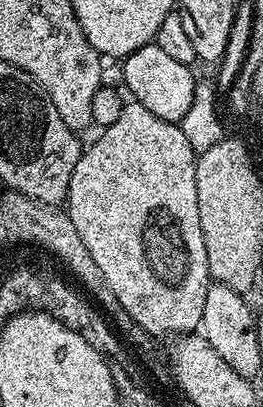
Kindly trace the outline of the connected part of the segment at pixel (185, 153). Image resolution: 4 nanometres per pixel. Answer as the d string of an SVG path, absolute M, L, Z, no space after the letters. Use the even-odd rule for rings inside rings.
M133 99L127 100L123 104L116 123L105 126L99 133L102 134L82 152L72 171L68 194L68 212L72 224L76 227L77 234L84 239L89 254L100 267L101 274L104 275L109 287L112 287L113 294L120 299L121 306L128 311L135 323L146 334L156 339L156 337L168 336L167 338L169 338L171 335L193 333L201 326L204 315L204 299L208 299L208 291L212 284L212 278L208 271L208 251L204 251L204 231L200 231L200 207L196 195L196 154L189 146L188 139L184 137L184 131L181 130L178 123L160 119L160 115L152 115L152 111L148 111L148 107L144 107Z

